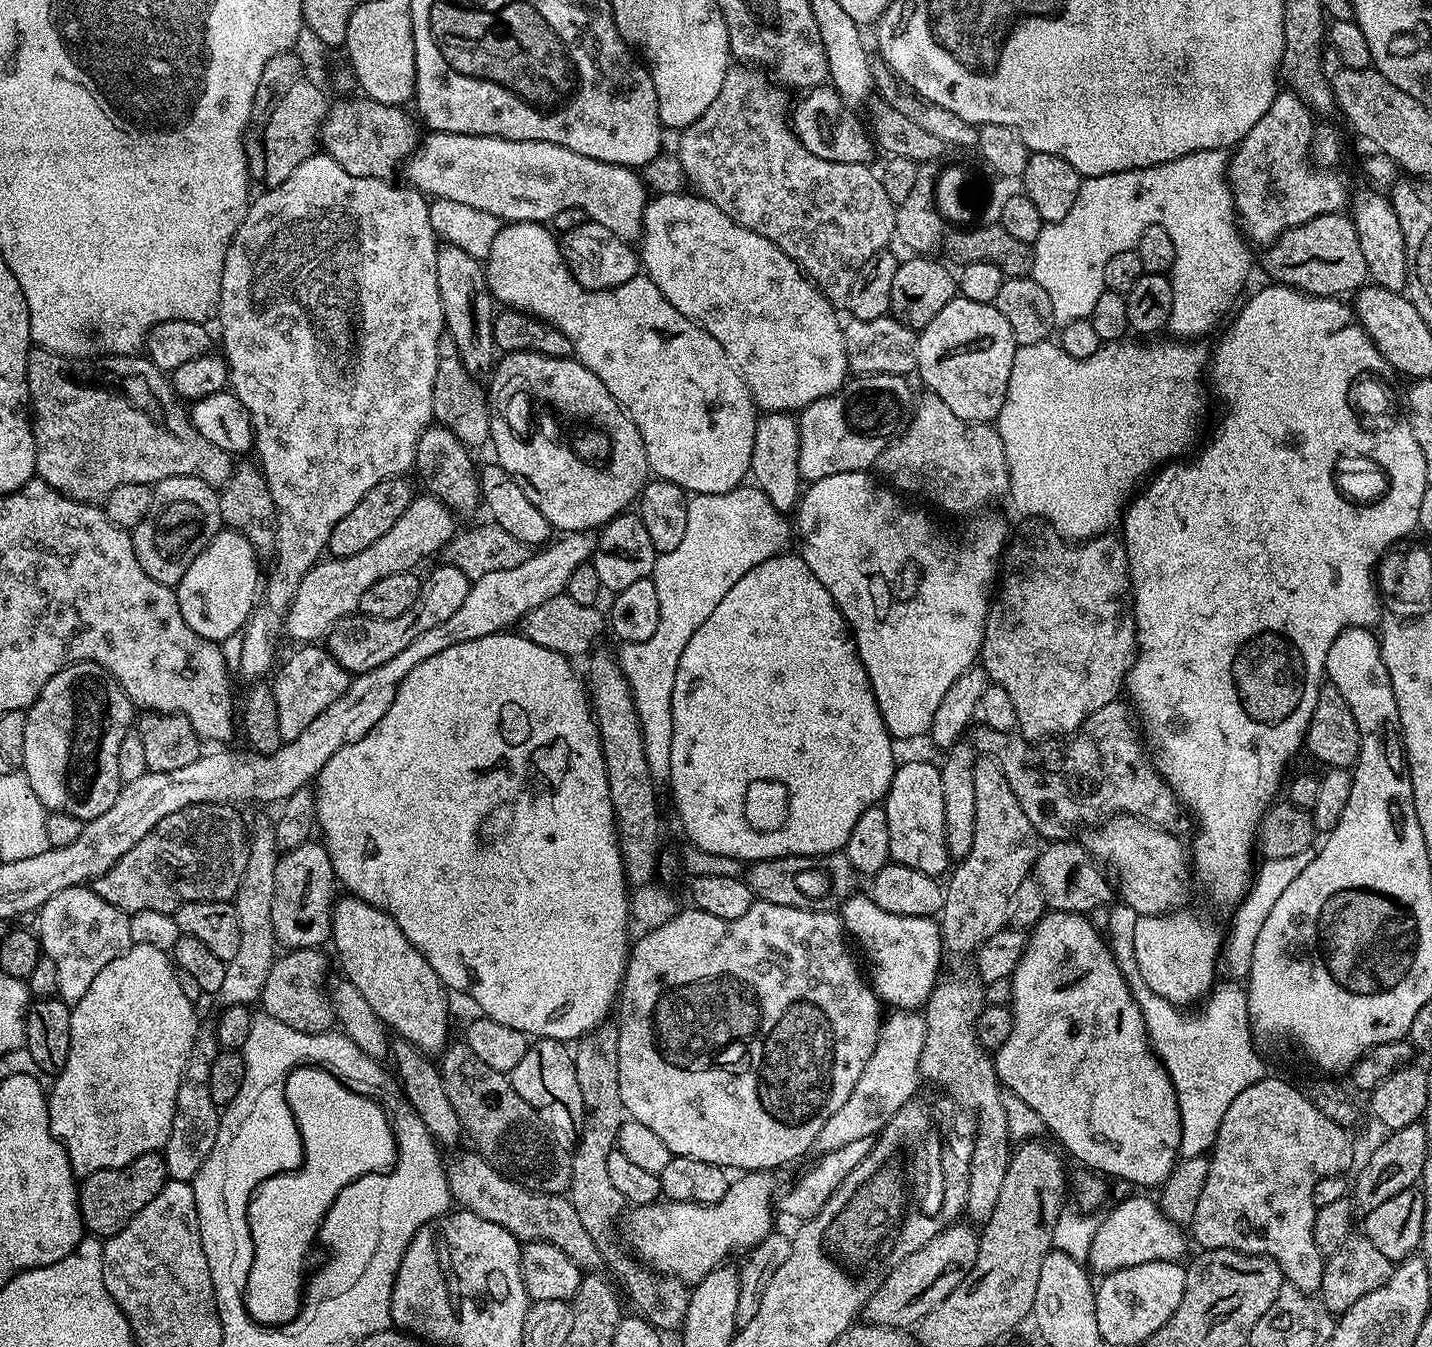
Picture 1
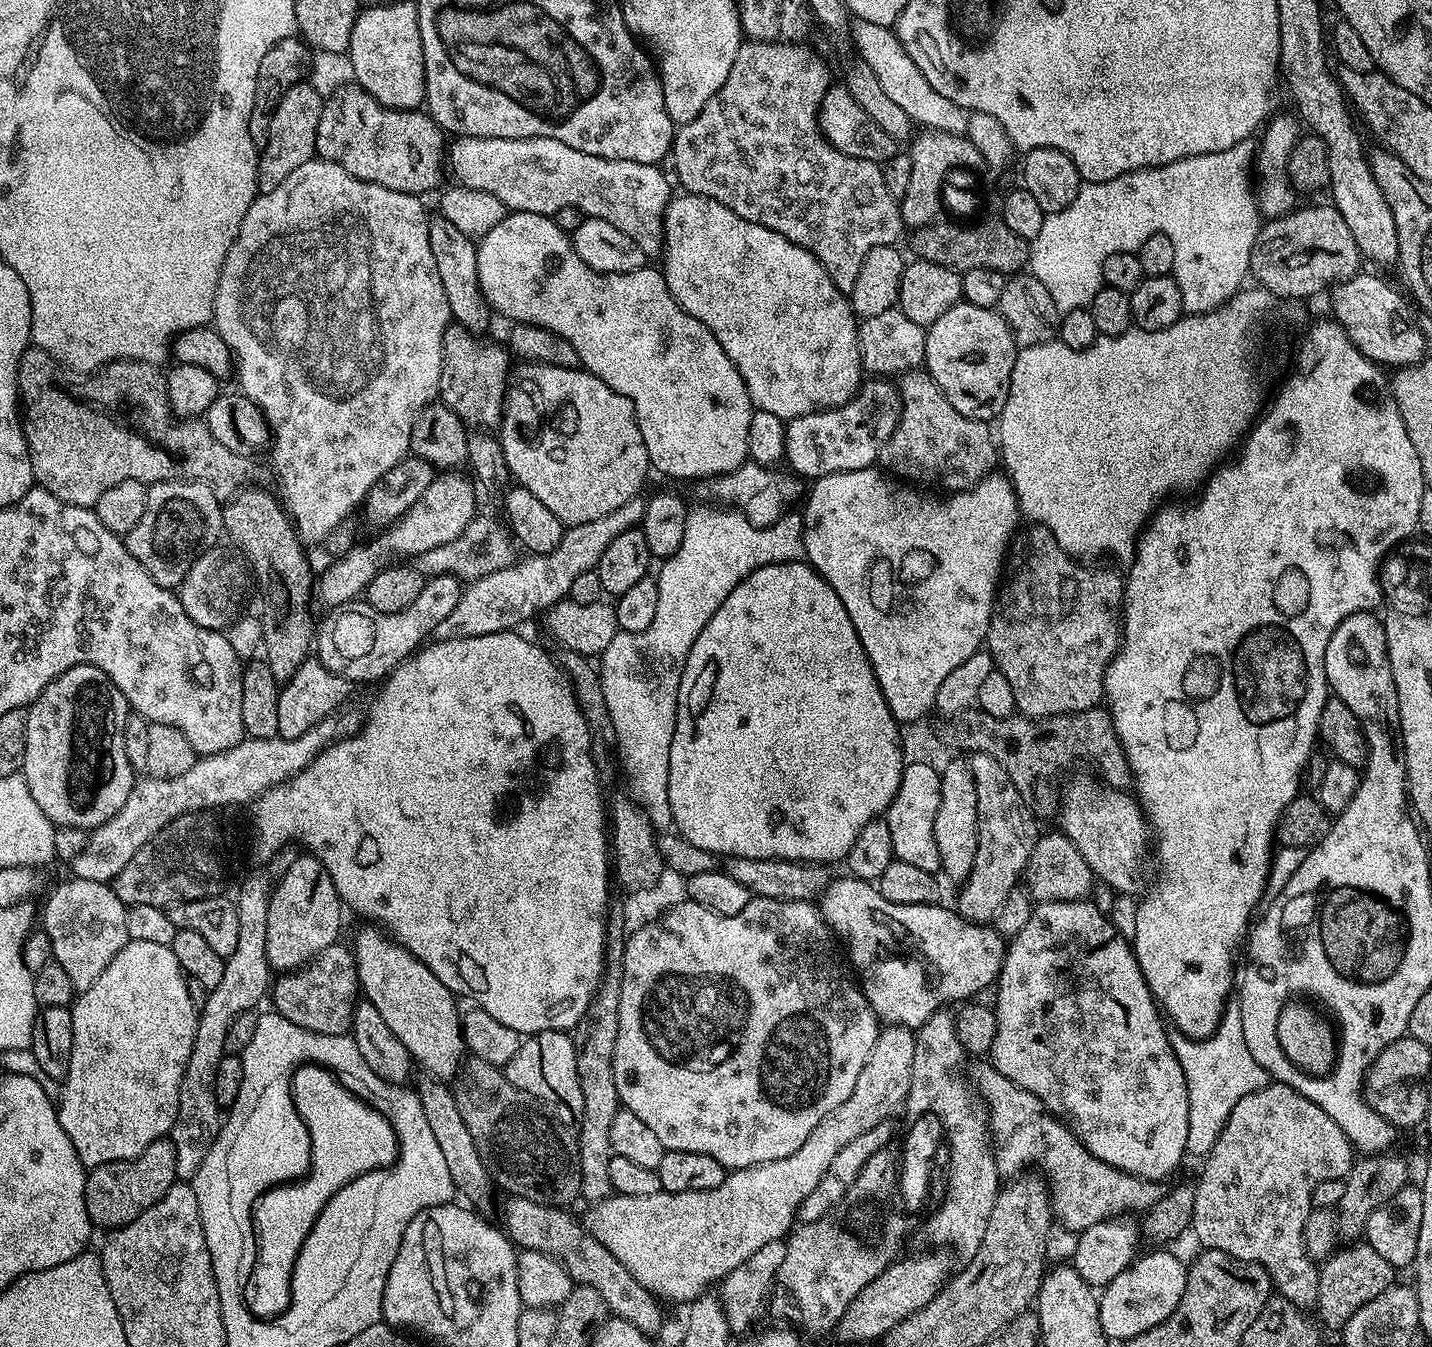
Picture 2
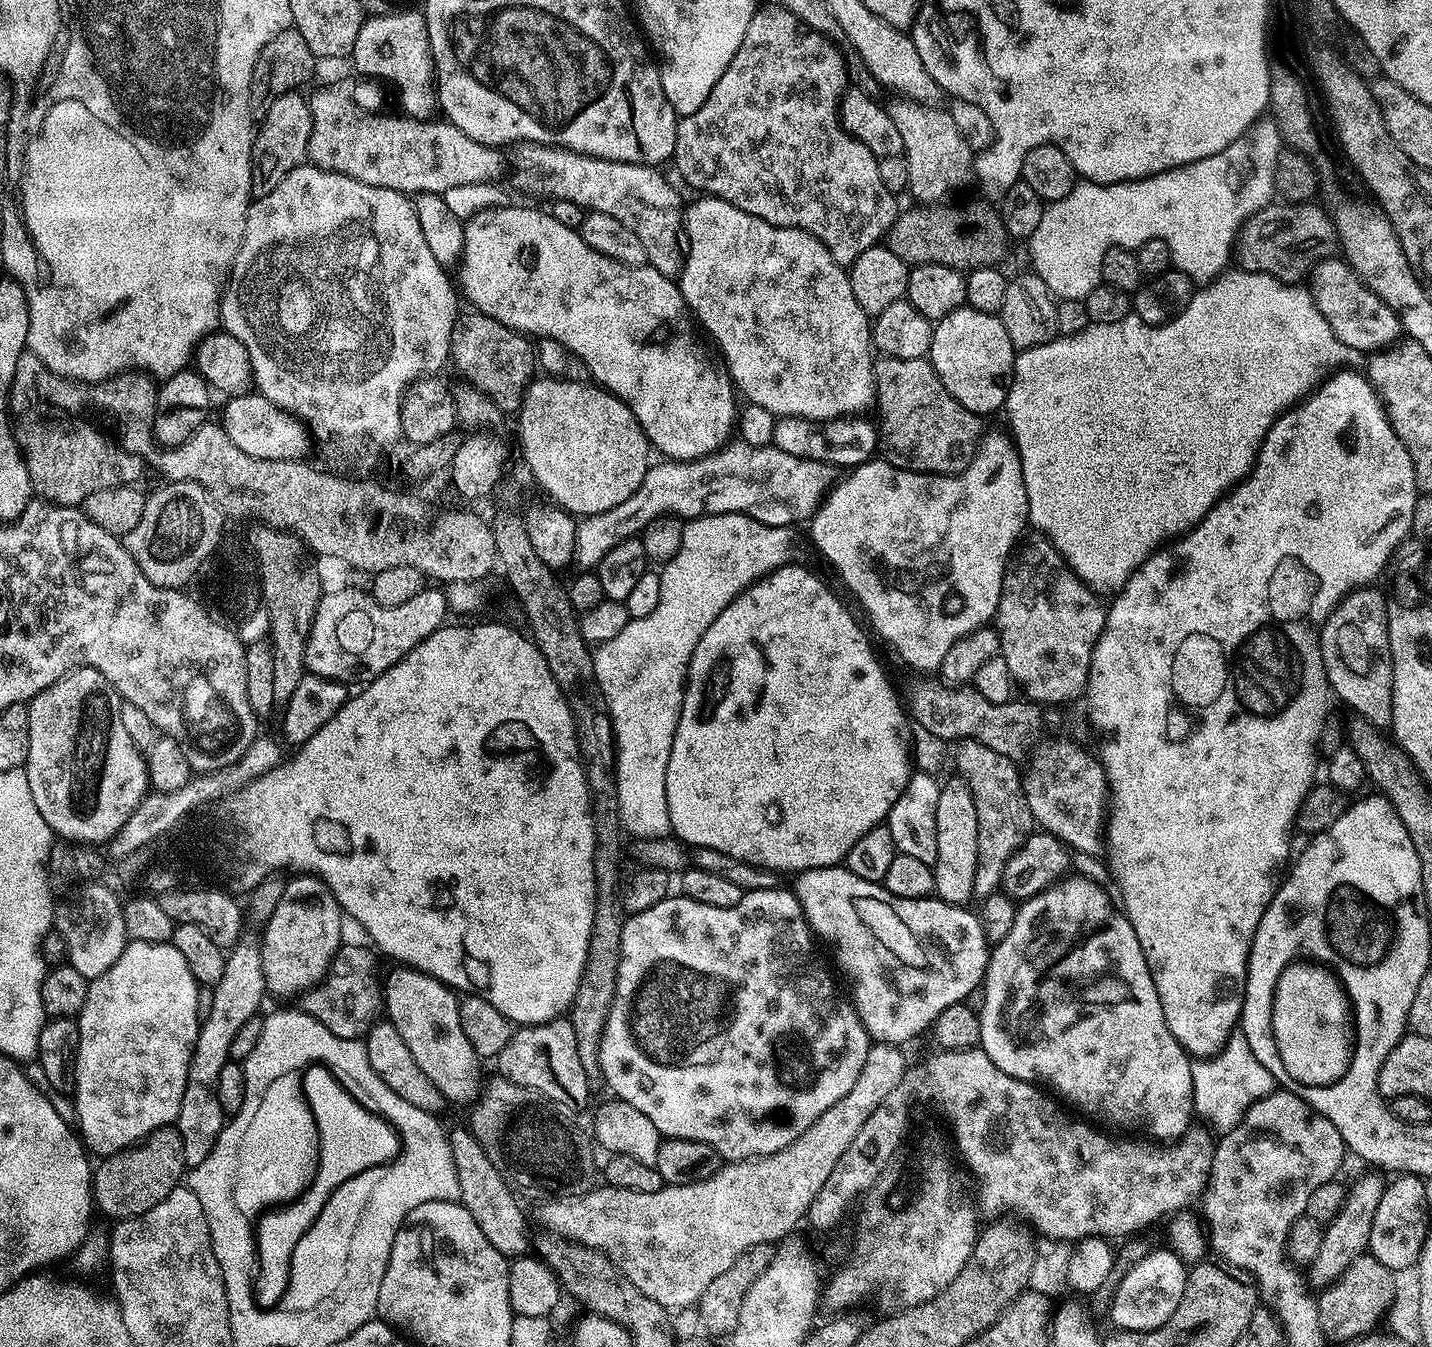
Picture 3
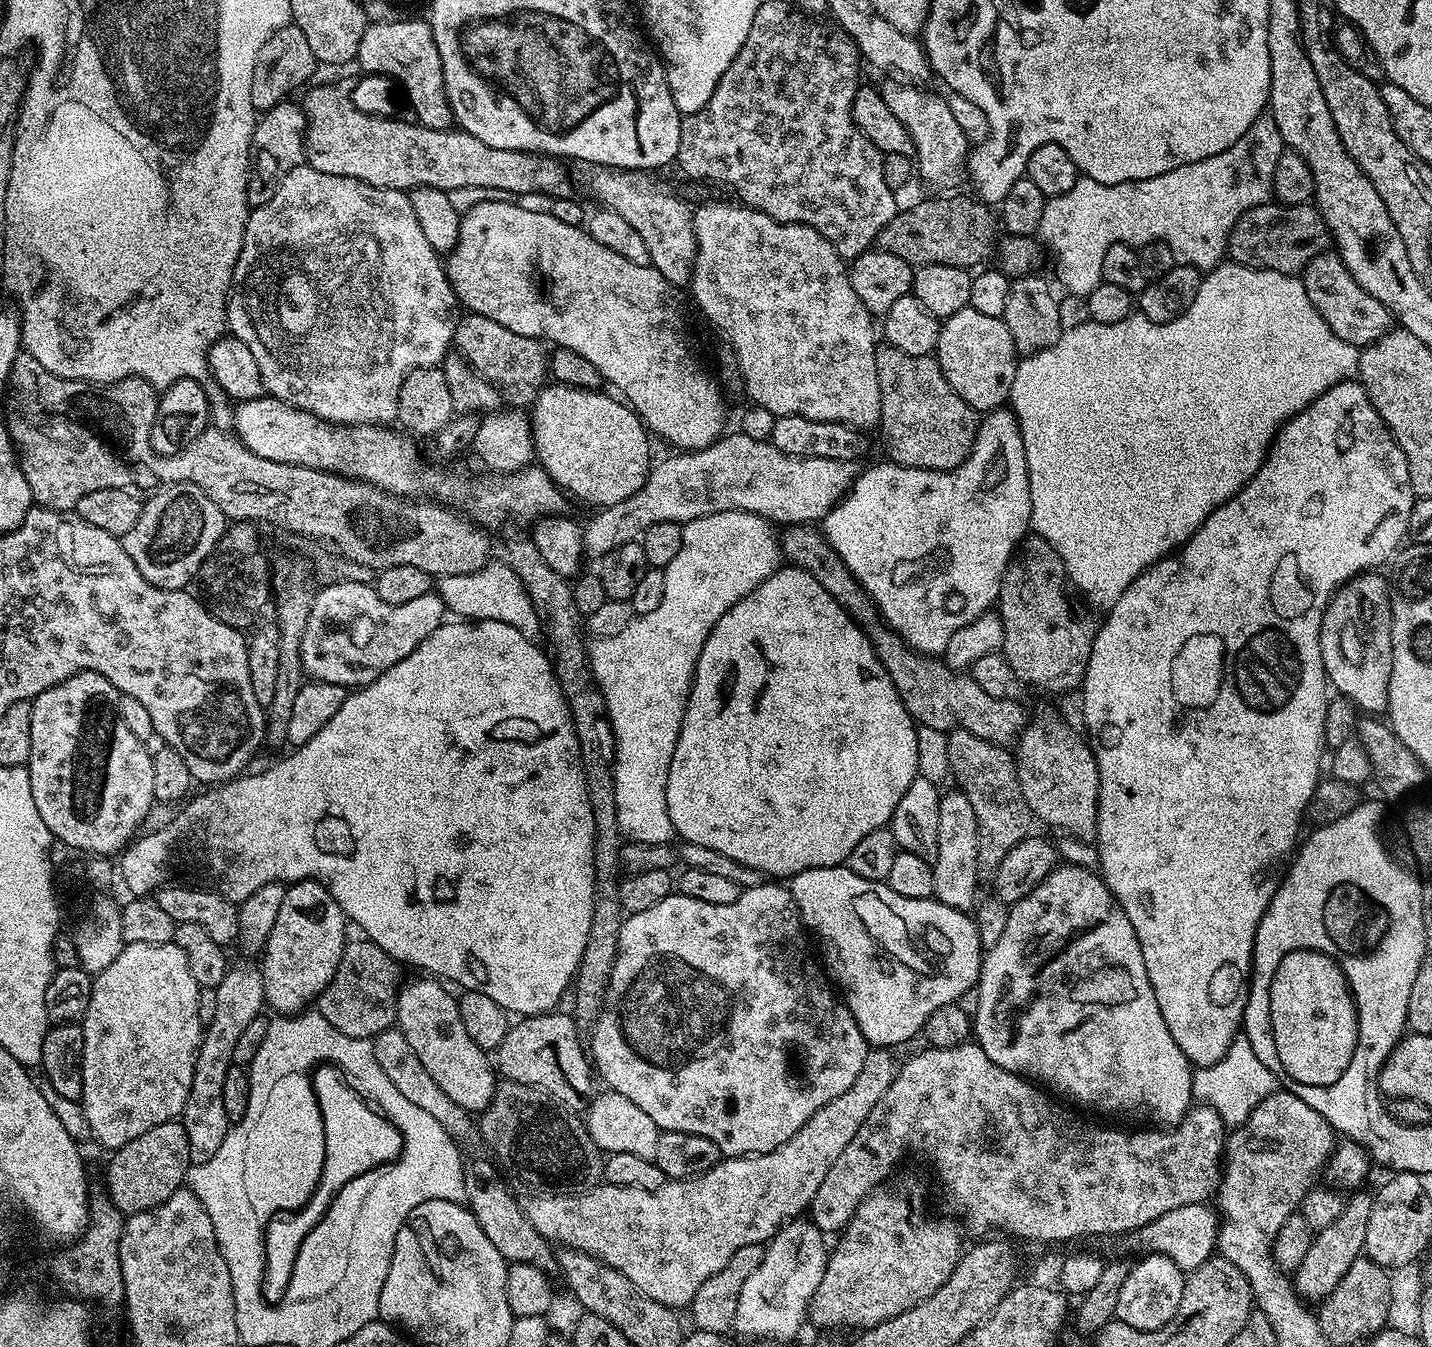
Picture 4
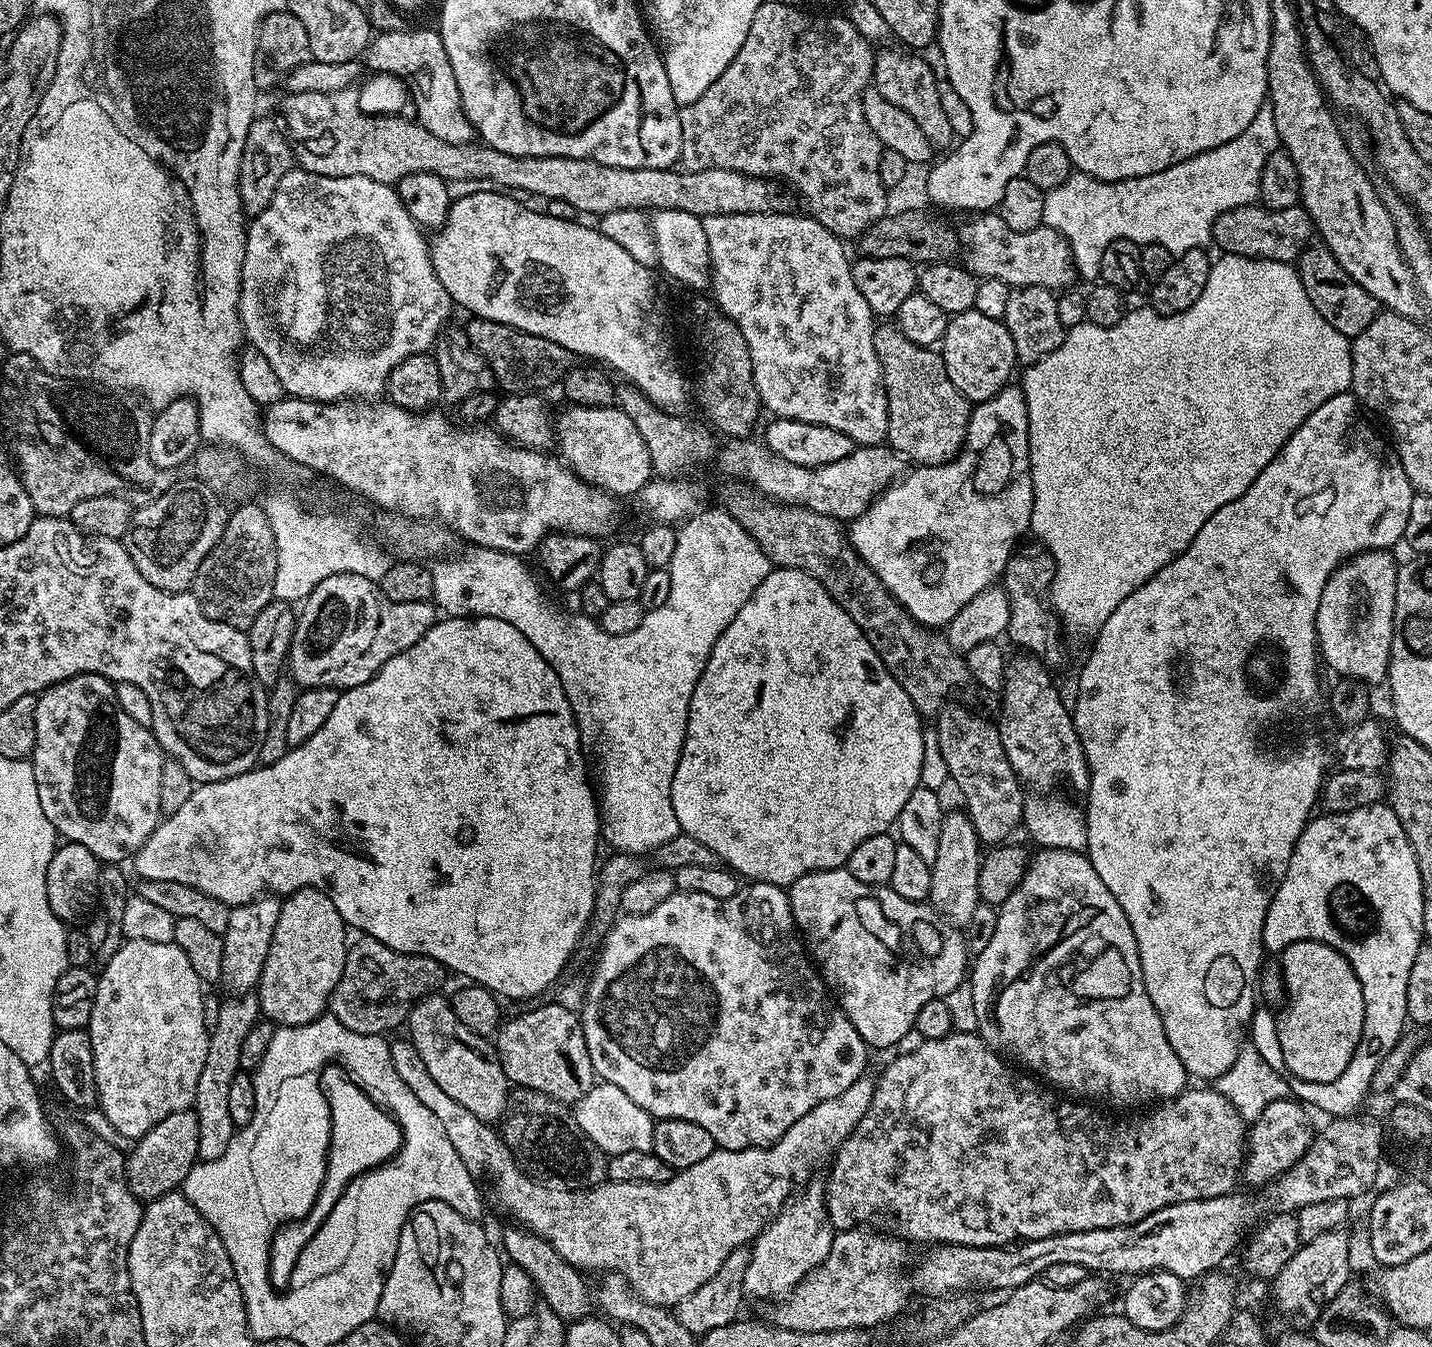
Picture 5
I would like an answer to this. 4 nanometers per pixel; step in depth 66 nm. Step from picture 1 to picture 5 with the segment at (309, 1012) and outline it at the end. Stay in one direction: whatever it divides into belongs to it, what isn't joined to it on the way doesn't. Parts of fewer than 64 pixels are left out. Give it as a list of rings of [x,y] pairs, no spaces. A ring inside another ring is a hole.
[[[364,936],[348,949],[342,978],[338,978],[338,986],[334,986],[330,1014],[338,1018],[346,1030],[354,1030],[354,1034],[384,1036],[399,1024],[401,1027],[412,1006],[425,996],[433,995],[444,976],[446,969],[432,958],[399,952],[372,936]]]

